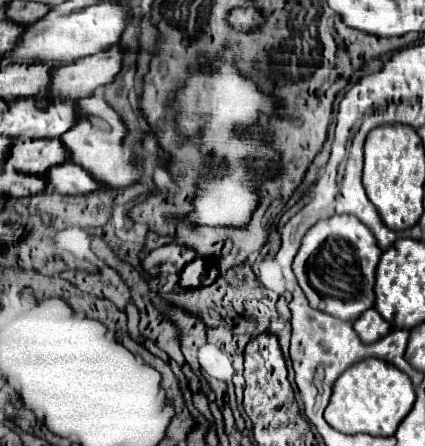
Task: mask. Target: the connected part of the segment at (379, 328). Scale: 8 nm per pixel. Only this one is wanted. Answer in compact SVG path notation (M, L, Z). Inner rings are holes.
M375 308L367 310L357 322L353 322L353 328L363 342L377 342L379 338L391 332L391 324L385 322Z

